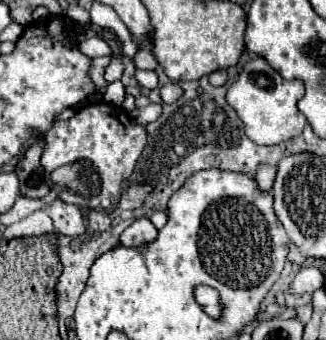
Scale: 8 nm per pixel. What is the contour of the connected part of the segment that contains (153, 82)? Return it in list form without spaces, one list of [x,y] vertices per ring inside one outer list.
[[[137,70],[137,72],[135,72],[135,78],[137,78],[137,82],[139,82],[143,88],[147,88],[147,90],[157,88],[157,74],[155,74],[153,70]]]

